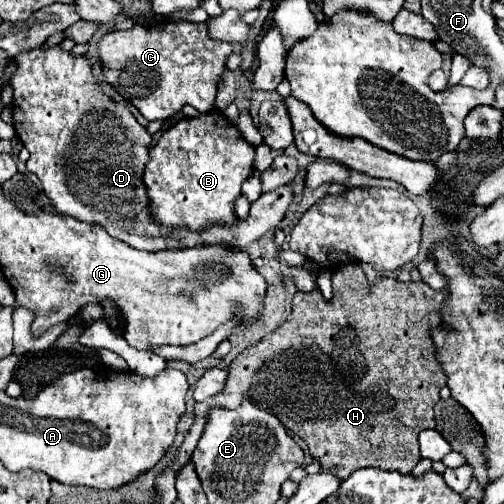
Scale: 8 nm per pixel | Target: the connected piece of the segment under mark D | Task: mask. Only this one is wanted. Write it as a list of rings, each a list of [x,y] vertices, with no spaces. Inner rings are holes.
[[[56,46],[18,54],[16,62],[18,70],[12,78],[14,128],[30,152],[28,170],[40,178],[42,190],[58,214],[98,222],[118,240],[152,252],[198,244],[236,244],[246,250],[284,220],[294,198],[294,188],[288,184],[260,194],[250,206],[248,220],[236,220],[232,226],[220,224],[206,232],[170,232],[158,226],[148,214],[142,182],[152,138],[126,106],[116,104],[98,88],[88,60],[84,56],[74,58]]]

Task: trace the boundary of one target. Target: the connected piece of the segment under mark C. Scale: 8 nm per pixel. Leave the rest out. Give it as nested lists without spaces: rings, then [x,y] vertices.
[[[164,22],[162,26],[136,24],[130,30],[106,34],[98,44],[104,80],[134,104],[146,120],[166,120],[186,104],[192,104],[198,112],[210,112],[216,100],[216,84],[230,52],[232,46],[228,42],[208,38],[206,26],[192,22]]]

